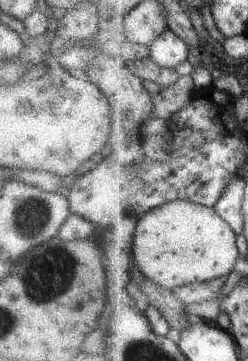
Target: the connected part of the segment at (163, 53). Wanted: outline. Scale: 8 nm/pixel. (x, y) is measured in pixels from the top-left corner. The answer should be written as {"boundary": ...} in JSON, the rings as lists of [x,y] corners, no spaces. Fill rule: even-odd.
{"boundary":[[[169,28],[144,53],[159,66],[174,69],[189,58],[189,45]]]}

